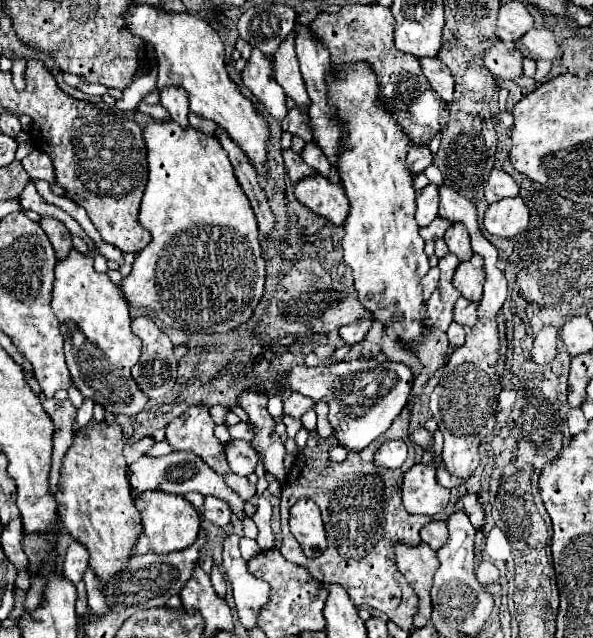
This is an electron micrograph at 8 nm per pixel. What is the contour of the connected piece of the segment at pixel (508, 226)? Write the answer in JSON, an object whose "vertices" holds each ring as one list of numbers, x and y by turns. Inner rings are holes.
{"vertices":[[521,197,501,199,485,211,483,225,495,237,513,237,529,223,529,209]]}

